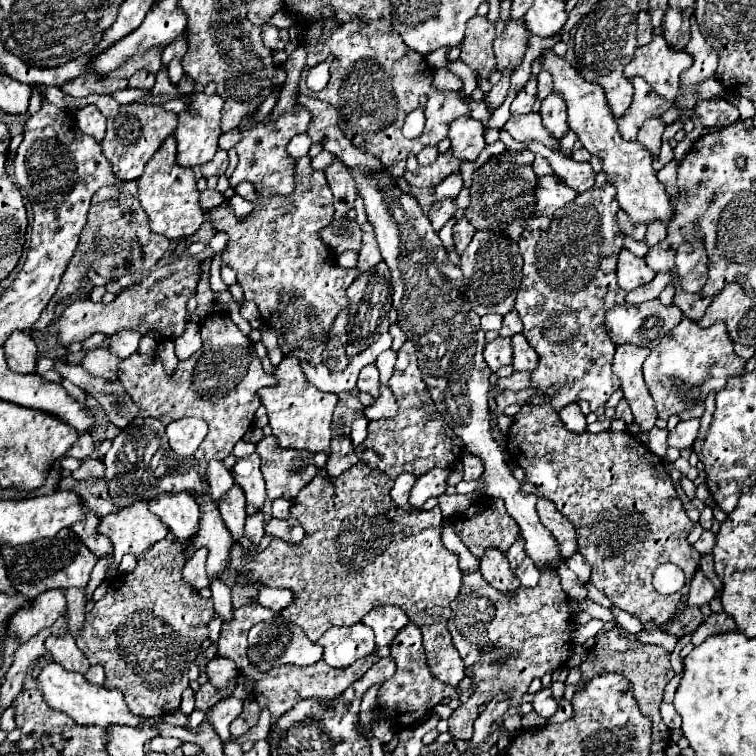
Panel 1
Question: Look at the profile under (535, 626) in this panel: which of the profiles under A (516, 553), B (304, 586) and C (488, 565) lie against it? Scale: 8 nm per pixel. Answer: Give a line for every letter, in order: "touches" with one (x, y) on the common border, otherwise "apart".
A: apart
B: touches (449, 630)
C: touches (495, 587)

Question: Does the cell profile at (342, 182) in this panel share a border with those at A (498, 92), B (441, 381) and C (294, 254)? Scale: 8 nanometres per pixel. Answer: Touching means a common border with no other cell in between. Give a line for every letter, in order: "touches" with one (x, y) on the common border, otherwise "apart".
A: apart
B: touches (354, 182)
C: touches (331, 191)

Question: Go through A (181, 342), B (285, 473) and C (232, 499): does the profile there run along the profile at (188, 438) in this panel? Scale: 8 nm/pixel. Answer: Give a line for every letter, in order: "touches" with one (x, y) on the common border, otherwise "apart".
A: apart
B: apart
C: apart

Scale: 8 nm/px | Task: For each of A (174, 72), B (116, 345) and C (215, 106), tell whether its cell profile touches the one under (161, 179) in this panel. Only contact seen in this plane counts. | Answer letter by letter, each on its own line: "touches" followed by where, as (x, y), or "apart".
A: apart
B: apart
C: touches (176, 154)

